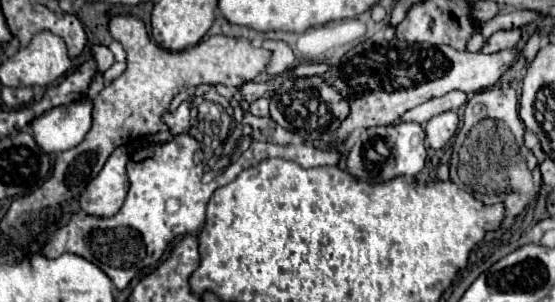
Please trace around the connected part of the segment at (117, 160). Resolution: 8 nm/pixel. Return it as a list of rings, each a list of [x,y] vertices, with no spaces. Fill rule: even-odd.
[[[125,146],[117,148],[105,162],[99,176],[91,180],[91,184],[87,184],[87,190],[79,198],[79,204],[87,214],[99,218],[111,218],[123,208],[129,190],[127,172],[123,170],[127,166],[127,160],[129,160],[129,150]]]

